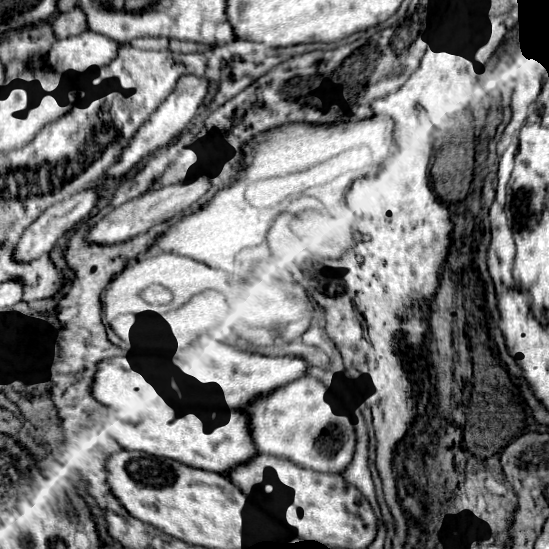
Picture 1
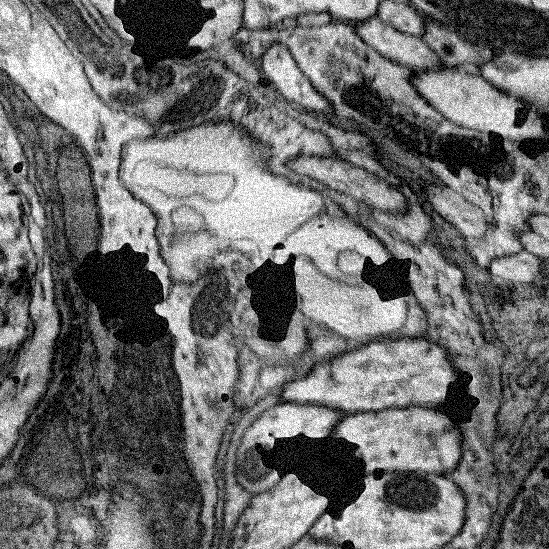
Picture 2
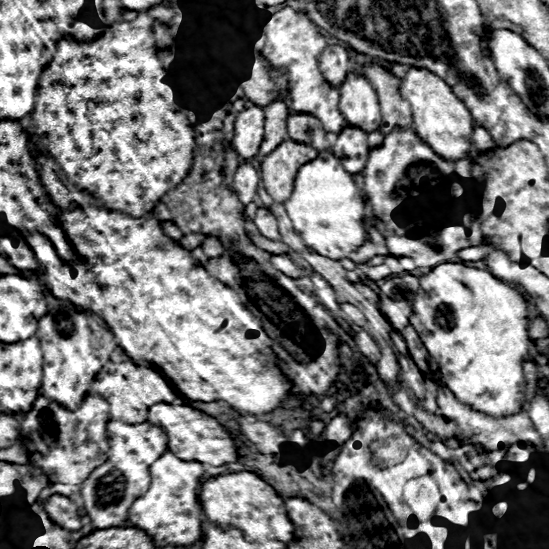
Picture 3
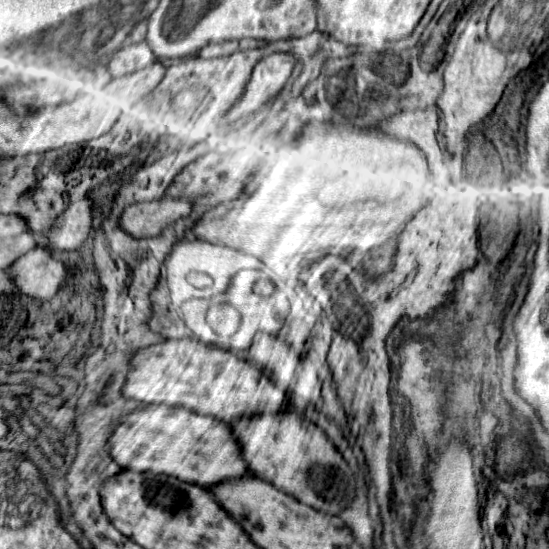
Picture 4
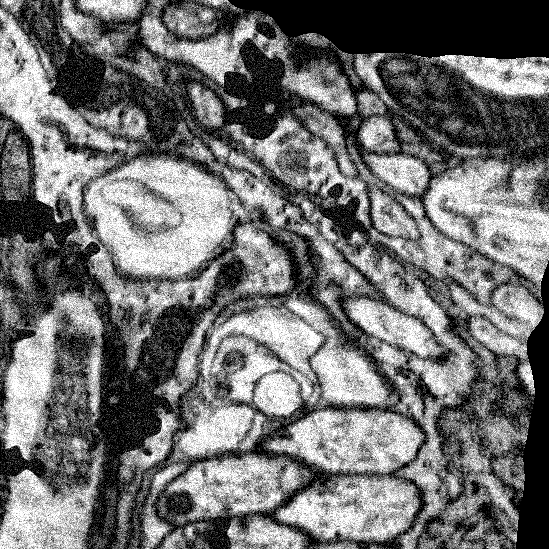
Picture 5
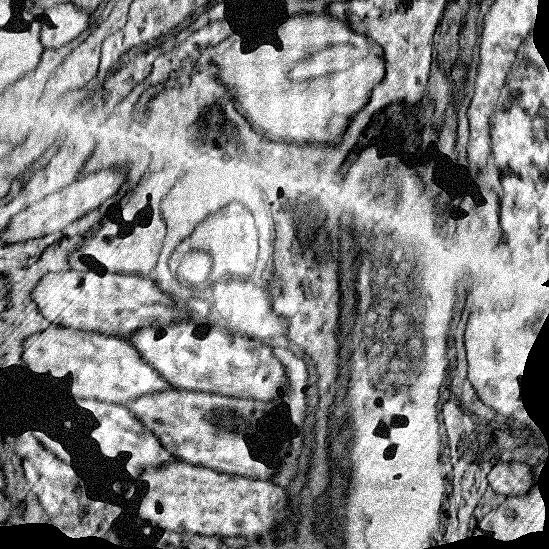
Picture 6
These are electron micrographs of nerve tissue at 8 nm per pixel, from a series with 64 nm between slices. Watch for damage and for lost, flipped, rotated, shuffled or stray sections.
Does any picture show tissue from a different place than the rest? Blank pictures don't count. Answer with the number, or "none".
3

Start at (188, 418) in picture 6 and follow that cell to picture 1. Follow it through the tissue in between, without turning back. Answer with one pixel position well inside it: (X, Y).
(327, 511)

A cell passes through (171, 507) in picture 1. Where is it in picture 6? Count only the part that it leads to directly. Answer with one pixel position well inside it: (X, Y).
(108, 442)

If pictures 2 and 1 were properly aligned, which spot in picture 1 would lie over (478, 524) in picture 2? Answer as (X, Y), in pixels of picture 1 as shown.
(82, 483)

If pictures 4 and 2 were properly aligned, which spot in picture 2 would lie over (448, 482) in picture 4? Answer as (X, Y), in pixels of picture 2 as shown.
(139, 490)

